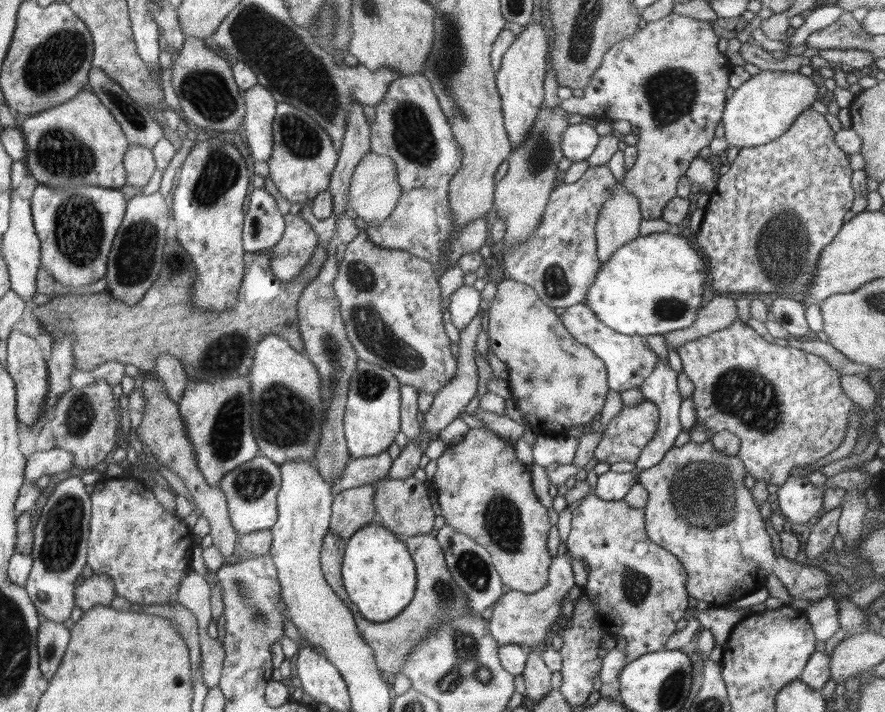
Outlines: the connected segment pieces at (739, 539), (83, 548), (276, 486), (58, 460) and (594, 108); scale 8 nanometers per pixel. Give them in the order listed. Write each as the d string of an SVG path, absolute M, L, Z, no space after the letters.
M709 439L702 444L689 441L682 447L674 446L658 464L642 469L637 475L637 480L649 494L644 508L645 531L650 540L671 552L685 568L687 594L718 608L754 593L764 586L768 576L776 576L792 598L818 602L832 596L833 571L807 565L802 557L789 560L774 555L770 535L760 516L760 506L744 485L747 473L740 458L720 452Z
M68 477L48 497L33 531L33 565L24 590L36 611L58 624L70 619L75 606L76 580L87 564L87 542L91 523L91 498L81 477Z
M256 455L252 460L227 472L219 482L226 495L228 514L238 535L269 529L277 521L277 492L281 487L281 466L273 460Z
M52 448L44 452L34 451L27 458L24 478L25 481L37 481L45 474L55 475L59 472L70 471L74 466L74 455L67 450Z
M674 12L660 20L647 22L644 29L638 29L632 36L617 42L606 52L583 90L582 98L573 96L560 102L560 109L568 115L592 116L597 121L630 122L638 136L635 144L638 159L626 172L623 186L639 200L644 219L654 220L665 213L668 203L676 196L676 186L680 178L686 175L700 150L709 147L718 122L722 120L733 65L717 47L720 35L710 22Z

